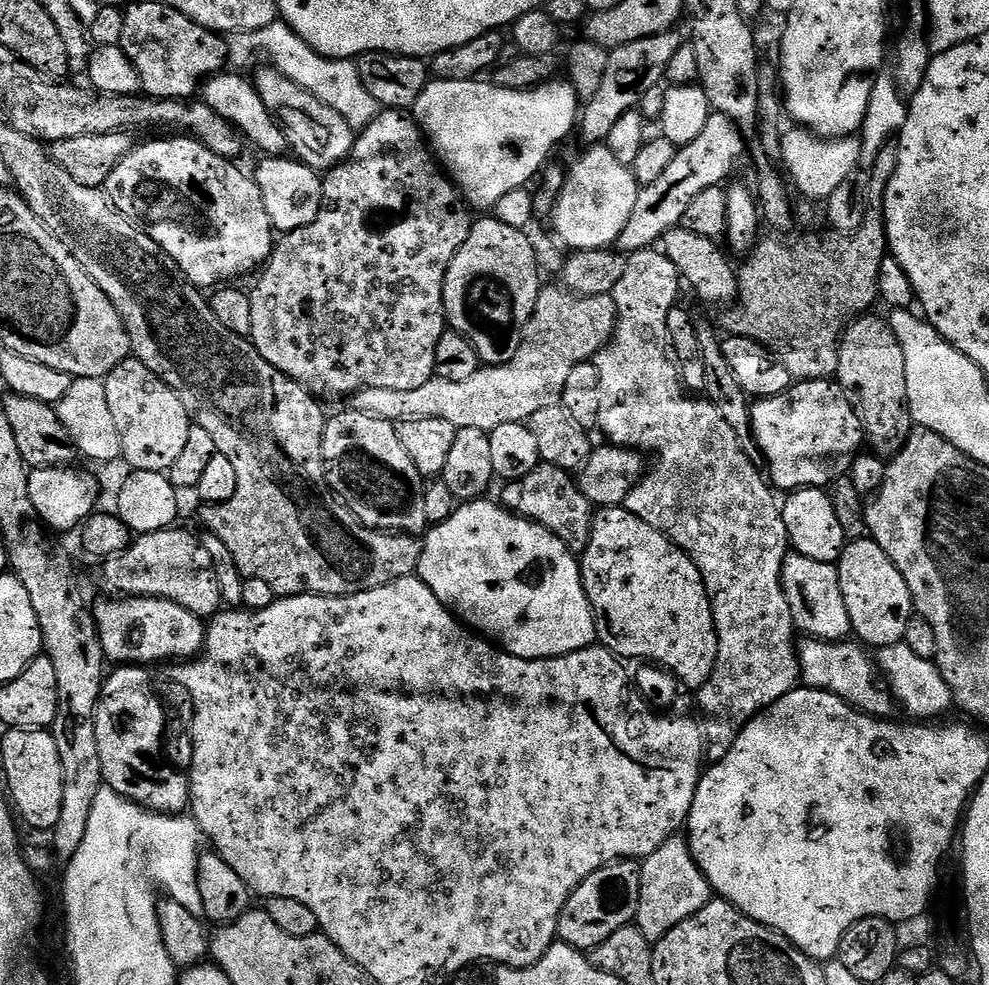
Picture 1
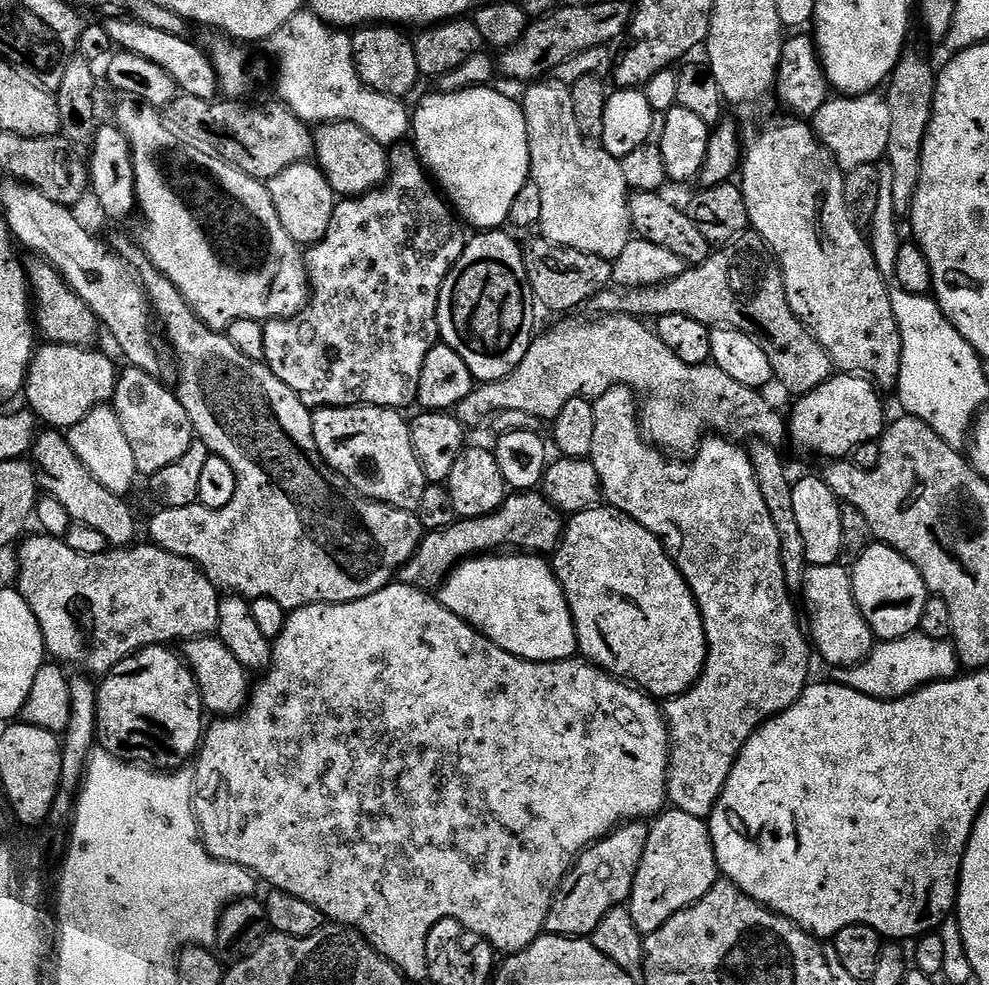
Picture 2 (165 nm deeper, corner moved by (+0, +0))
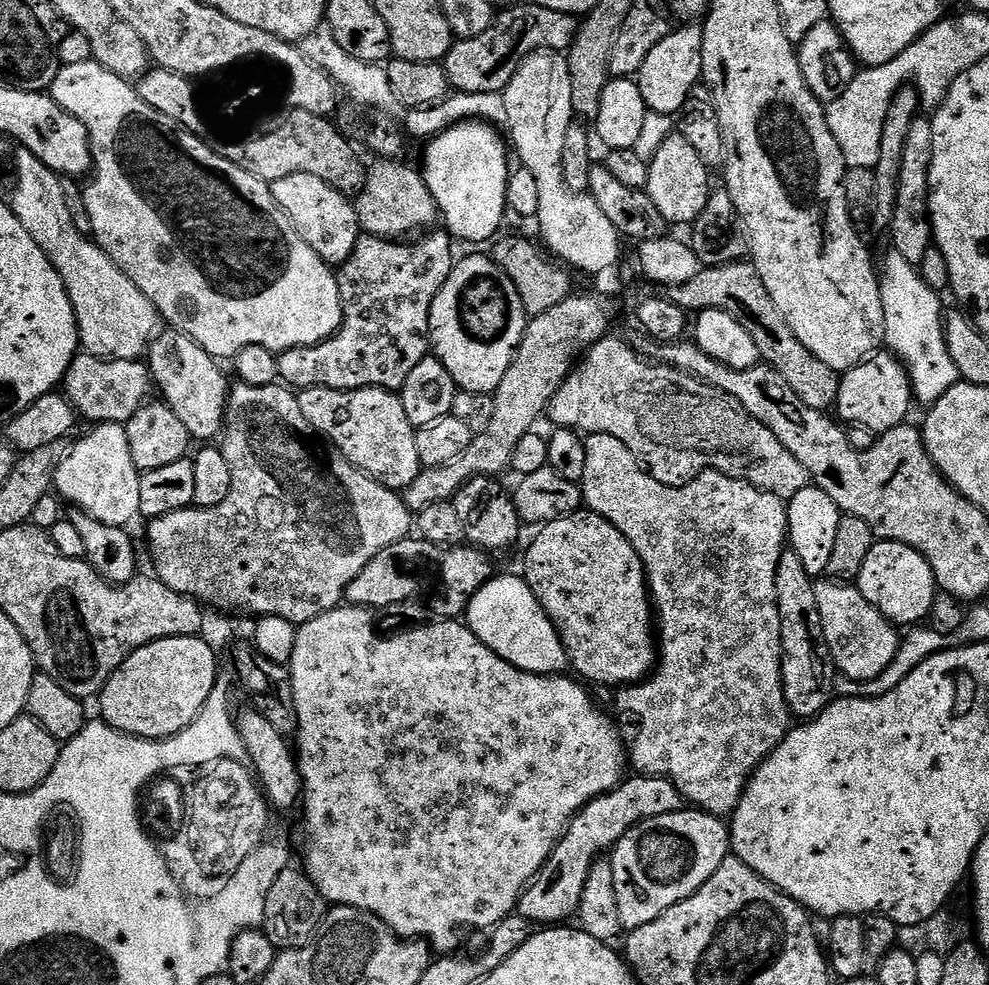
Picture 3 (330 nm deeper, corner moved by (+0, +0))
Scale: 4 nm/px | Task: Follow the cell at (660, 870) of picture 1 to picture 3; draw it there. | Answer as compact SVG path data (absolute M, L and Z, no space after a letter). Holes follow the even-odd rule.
M685 810L635 824L611 849L618 918L626 930L654 922L658 914L690 898L730 854L730 828L719 816Z

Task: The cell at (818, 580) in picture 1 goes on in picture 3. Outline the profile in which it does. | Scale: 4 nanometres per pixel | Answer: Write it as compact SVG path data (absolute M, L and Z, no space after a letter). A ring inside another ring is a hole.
M831 578L815 581L818 598L818 615L822 618L822 634L826 634L826 646L830 646L832 660L841 677L850 680L873 680L894 662L902 639L897 625L893 624L862 598L859 588L848 582Z

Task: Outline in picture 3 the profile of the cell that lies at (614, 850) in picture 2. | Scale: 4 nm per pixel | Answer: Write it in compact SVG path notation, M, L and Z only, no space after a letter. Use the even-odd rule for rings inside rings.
M639 774L633 777L633 780L625 779L614 791L592 800L573 816L550 858L521 894L518 914L522 918L532 921L536 926L560 926L571 921L568 919L571 916L573 919L580 911L586 874L590 874L590 866L596 859L615 848L622 834L626 834L640 821L685 811L684 795L672 785L671 780Z

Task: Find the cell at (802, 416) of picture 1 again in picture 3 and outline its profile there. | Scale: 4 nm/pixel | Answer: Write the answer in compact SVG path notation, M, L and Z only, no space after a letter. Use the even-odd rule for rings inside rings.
M887 350L869 356L867 360L840 376L834 412L845 425L883 434L905 423L909 419L908 411L911 408L914 408L914 397L908 371Z

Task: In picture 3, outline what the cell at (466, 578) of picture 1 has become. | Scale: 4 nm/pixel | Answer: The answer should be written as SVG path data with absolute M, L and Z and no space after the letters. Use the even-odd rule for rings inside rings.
M519 575L499 576L494 582L483 584L472 596L466 620L474 635L494 650L498 658L510 662L518 670L539 676L567 673L570 665L566 650L560 647L560 635L554 631L534 594L528 591L527 583L522 582Z

